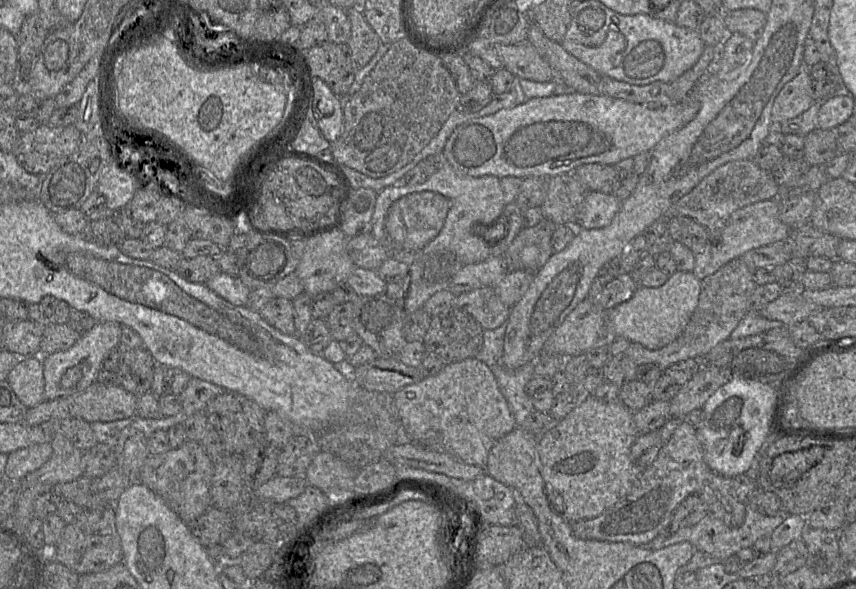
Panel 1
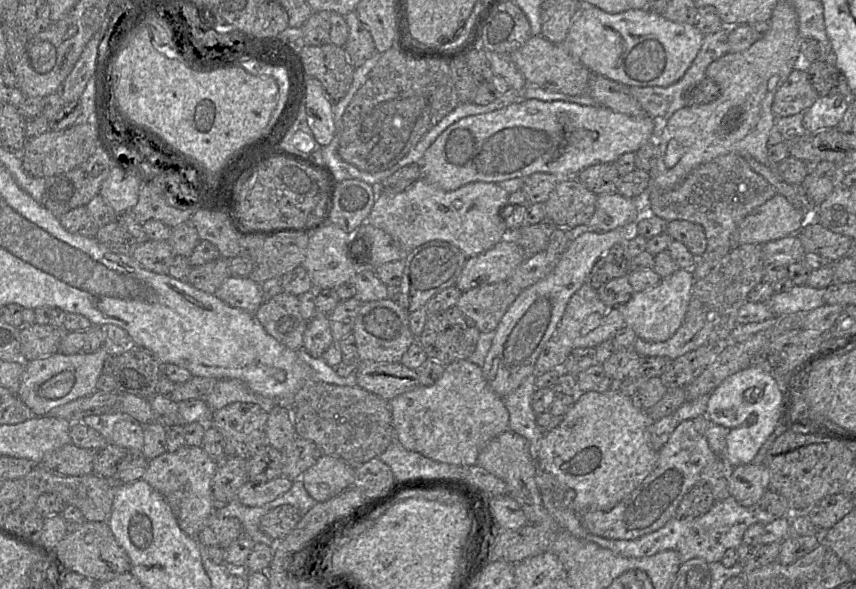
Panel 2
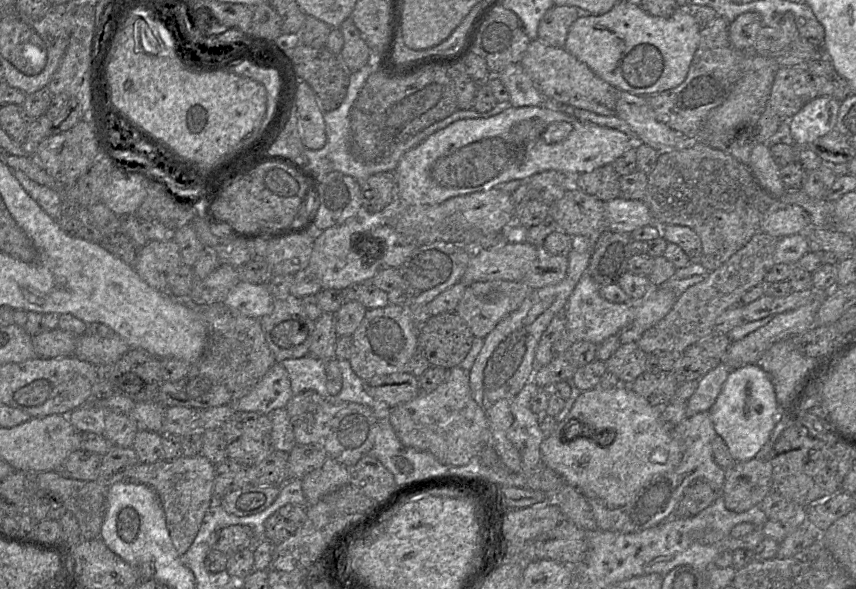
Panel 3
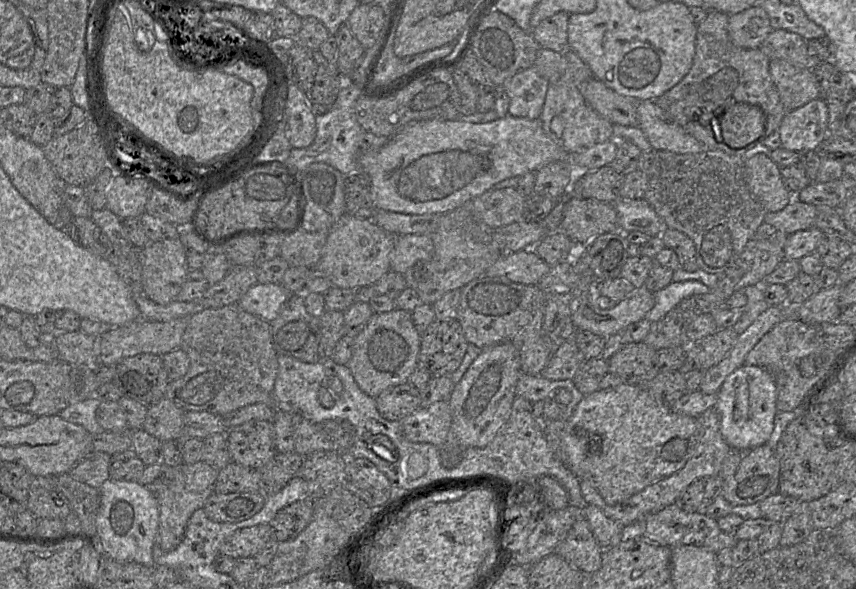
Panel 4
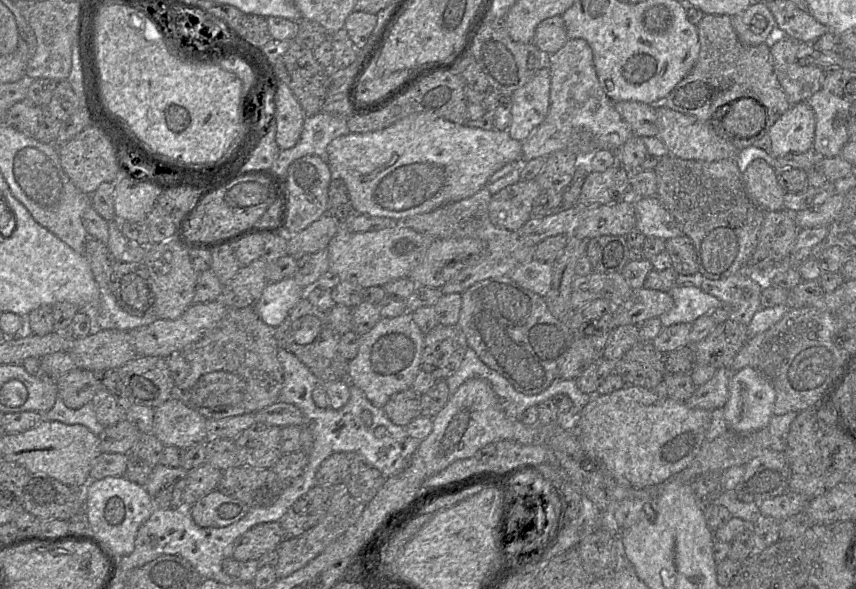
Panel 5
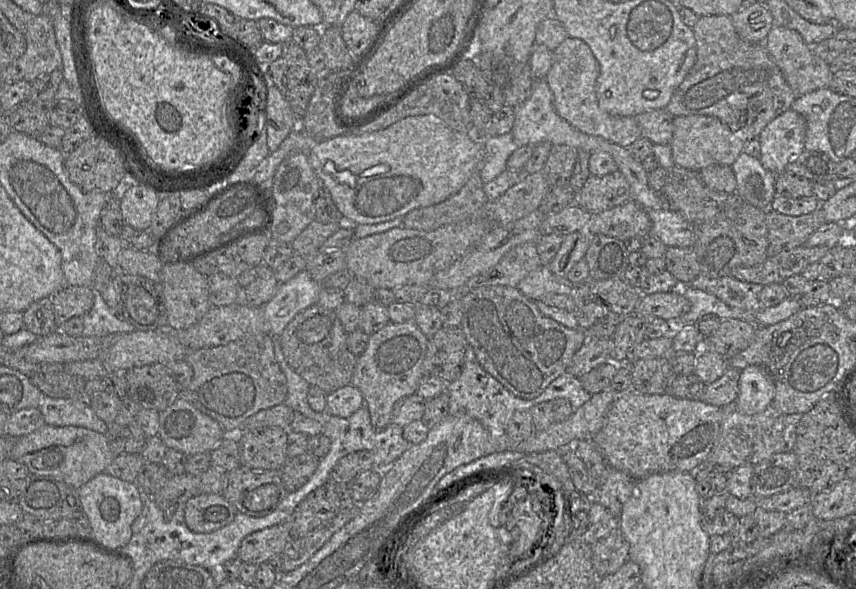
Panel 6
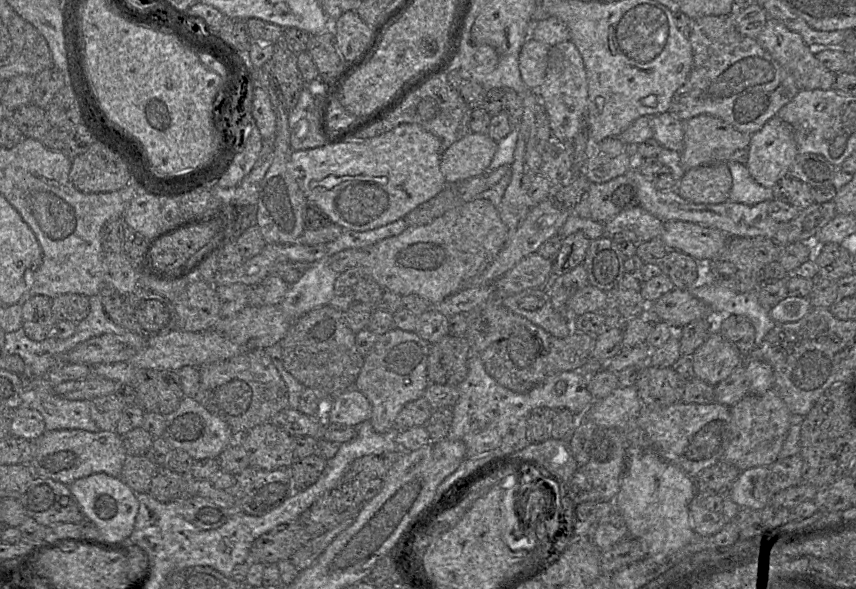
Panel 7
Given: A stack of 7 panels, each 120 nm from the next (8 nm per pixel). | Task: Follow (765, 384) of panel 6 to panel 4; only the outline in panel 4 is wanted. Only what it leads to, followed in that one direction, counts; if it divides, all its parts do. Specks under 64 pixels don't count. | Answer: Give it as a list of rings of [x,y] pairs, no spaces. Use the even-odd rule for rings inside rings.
[[[743,364],[725,378],[716,394],[720,432],[733,450],[746,452],[767,443],[777,413],[776,383],[767,369]]]

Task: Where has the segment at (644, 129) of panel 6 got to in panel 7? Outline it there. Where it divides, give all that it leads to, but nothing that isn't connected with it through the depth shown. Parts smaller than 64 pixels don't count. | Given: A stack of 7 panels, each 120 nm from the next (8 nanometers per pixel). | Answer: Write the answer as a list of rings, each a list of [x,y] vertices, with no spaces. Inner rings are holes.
[[[670,111],[652,117],[653,138],[666,149],[682,152],[684,149],[684,122]]]

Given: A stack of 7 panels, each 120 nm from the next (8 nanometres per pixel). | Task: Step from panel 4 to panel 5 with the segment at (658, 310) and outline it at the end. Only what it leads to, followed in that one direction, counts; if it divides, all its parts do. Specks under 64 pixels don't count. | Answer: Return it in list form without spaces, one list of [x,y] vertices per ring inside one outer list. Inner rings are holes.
[[[676,285],[668,293],[674,300],[674,306],[659,316],[664,328],[679,323],[692,324],[723,304],[715,296],[693,285]]]

